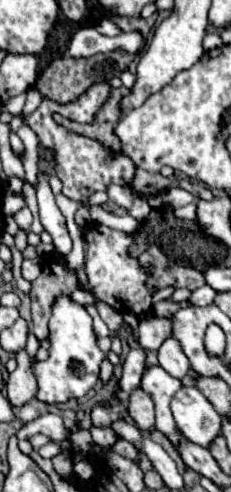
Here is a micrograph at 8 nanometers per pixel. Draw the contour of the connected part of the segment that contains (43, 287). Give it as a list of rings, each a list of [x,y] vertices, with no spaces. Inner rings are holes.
[[[61,258],[49,260],[51,274],[41,274],[29,292],[31,299],[31,327],[39,340],[45,340],[49,336],[49,316],[51,316],[51,304],[57,294],[69,294],[73,292],[79,282],[75,270],[67,268],[67,264]]]

